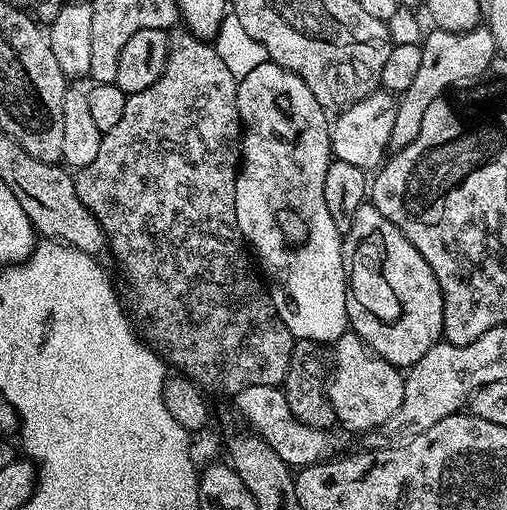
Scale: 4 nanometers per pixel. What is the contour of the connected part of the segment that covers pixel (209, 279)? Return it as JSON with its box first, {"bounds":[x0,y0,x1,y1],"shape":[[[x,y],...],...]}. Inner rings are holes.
{"bounds":[74,27,296,395],"shape":[[[176,27],[170,30],[167,38],[167,62],[165,71],[159,76],[157,83],[153,83],[153,87],[145,87],[145,91],[137,91],[128,96],[125,115],[121,115],[120,121],[113,126],[113,131],[104,133],[101,148],[93,158],[93,163],[89,163],[89,167],[80,169],[74,174],[77,195],[81,203],[85,203],[85,207],[103,228],[106,248],[109,253],[111,249],[112,255],[119,260],[119,265],[123,268],[128,283],[131,284],[131,297],[135,300],[134,316],[137,321],[139,316],[138,324],[141,326],[142,336],[168,366],[176,365],[179,368],[176,370],[182,376],[190,377],[204,390],[216,389],[219,393],[231,393],[230,395],[245,391],[245,387],[282,386],[285,375],[289,371],[289,359],[296,343],[296,338],[292,337],[289,327],[285,327],[281,315],[277,315],[277,307],[273,303],[268,286],[257,272],[249,256],[248,246],[237,227],[235,184],[239,178],[240,168],[239,81],[233,75],[233,71],[225,67],[225,62],[221,59],[221,55],[217,55],[214,44],[208,43],[204,38],[196,37],[186,28]]]}

